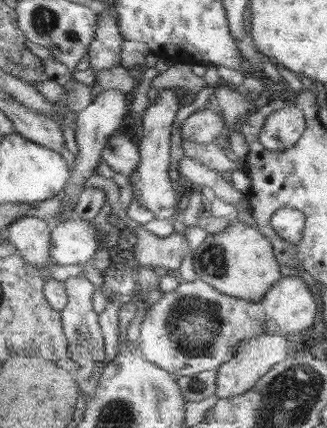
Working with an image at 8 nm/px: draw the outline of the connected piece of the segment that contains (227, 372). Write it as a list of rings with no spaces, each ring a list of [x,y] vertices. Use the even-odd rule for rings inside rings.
[[[261,333],[261,335],[253,338],[242,340],[241,343],[239,343],[237,353],[233,356],[233,360],[225,362],[225,364],[217,370],[217,396],[221,399],[226,399],[245,394],[251,390],[261,376],[265,376],[269,370],[273,370],[277,364],[289,358],[291,340],[293,340],[293,338],[290,335],[279,333]]]

